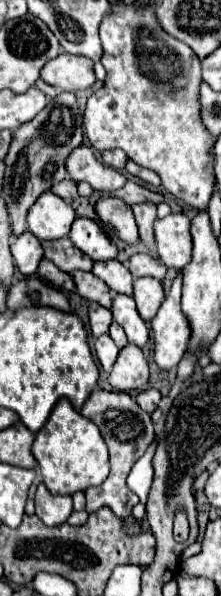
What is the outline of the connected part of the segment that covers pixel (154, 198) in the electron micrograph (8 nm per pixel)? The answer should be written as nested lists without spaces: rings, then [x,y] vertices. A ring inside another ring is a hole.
[[[128,181],[122,189],[116,189],[112,193],[108,193],[112,197],[120,197],[122,201],[126,201],[128,205],[134,205],[134,203],[144,203],[144,201],[152,201],[152,203],[162,203],[162,195],[156,193],[156,191],[150,191],[138,183],[132,183]]]

